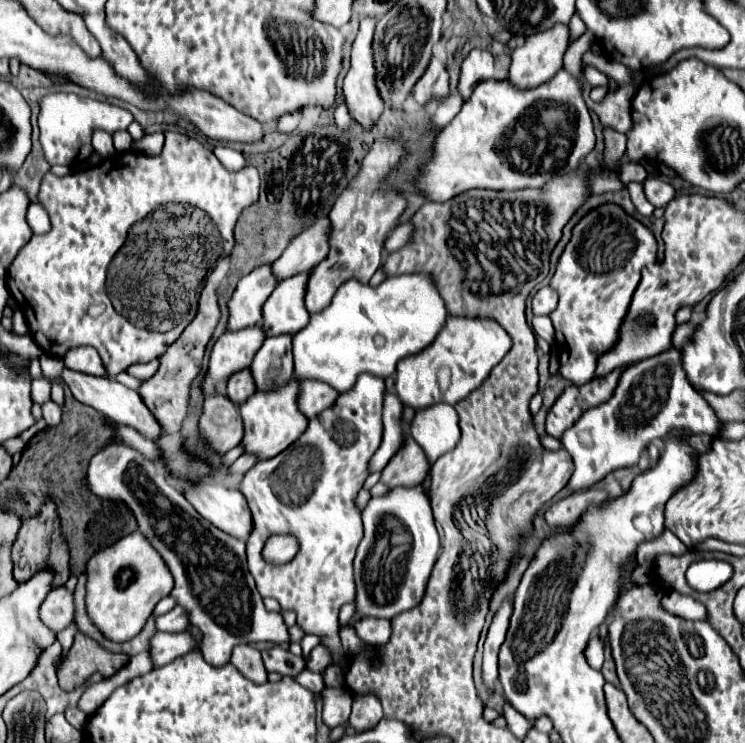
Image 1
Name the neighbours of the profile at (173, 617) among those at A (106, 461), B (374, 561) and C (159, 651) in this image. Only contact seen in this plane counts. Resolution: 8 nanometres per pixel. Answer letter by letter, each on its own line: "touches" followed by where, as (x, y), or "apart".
A: touches (185, 612)
B: apart
C: touches (172, 632)

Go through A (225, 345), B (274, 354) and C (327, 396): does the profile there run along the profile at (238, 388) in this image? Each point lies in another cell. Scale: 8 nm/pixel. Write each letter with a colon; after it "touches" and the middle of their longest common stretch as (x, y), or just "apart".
A: touches (236, 372)
B: touches (254, 377)
C: apart

